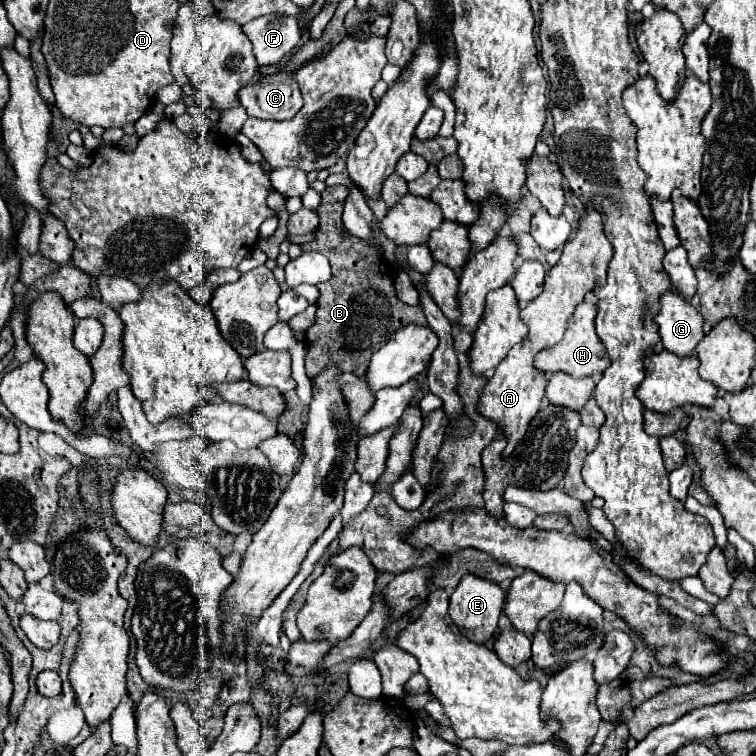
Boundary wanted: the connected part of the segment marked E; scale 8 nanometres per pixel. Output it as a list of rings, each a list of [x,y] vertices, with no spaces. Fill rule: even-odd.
[[[465,574],[459,586],[455,588],[455,592],[451,594],[449,616],[455,622],[455,626],[459,628],[459,632],[465,634],[471,642],[485,644],[497,628],[497,620],[499,620],[499,614],[503,612],[503,604],[505,604],[505,590],[499,584],[477,578],[473,574]]]

